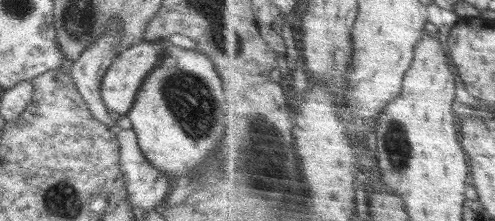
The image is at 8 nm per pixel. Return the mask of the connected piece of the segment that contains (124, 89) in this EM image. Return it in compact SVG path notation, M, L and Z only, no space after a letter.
M163 40L144 41L135 45L123 48L114 58L114 61L108 67L101 82L100 94L102 102L114 112L125 115L135 101L137 90L143 83L146 75L157 65L162 62L164 54Z

